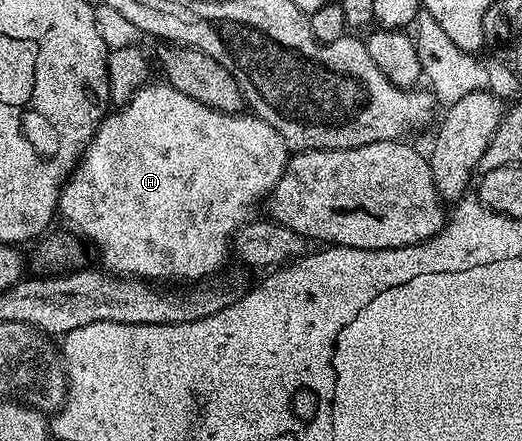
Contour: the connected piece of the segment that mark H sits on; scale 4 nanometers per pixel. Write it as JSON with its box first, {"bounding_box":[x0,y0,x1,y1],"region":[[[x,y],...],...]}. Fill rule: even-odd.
{"bounding_box":[58,84,288,284],"region":[[[168,84],[154,85],[141,86],[132,96],[132,100],[128,100],[125,106],[117,107],[113,112],[107,113],[106,117],[98,123],[94,139],[86,146],[81,160],[78,161],[78,165],[62,188],[62,194],[58,198],[58,214],[66,221],[65,229],[69,233],[87,243],[90,241],[98,249],[98,254],[102,257],[100,266],[103,271],[128,278],[141,278],[151,284],[167,284],[166,282],[198,284],[209,279],[206,278],[209,274],[216,273],[226,261],[231,260],[231,242],[234,234],[255,217],[254,209],[257,208],[258,201],[261,198],[263,201],[280,180],[280,176],[286,170],[288,147],[280,132],[276,132],[276,128],[272,128],[265,120],[253,113],[221,114],[219,110],[200,104],[200,100],[192,100],[192,96],[184,96],[184,92]]]}

